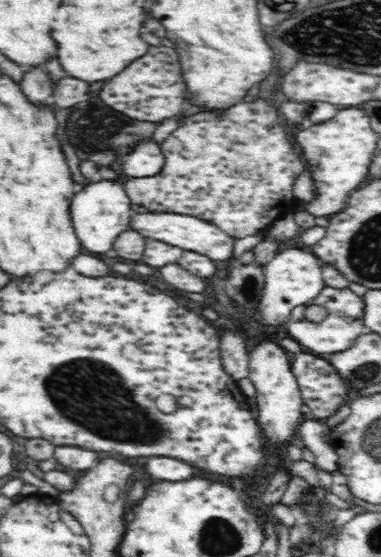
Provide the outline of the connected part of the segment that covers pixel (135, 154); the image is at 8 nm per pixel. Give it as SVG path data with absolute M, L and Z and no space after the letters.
M143 140L139 146L135 146L128 155L125 162L121 164L123 172L133 178L157 176L162 172L165 164L165 155L161 147L152 140Z

